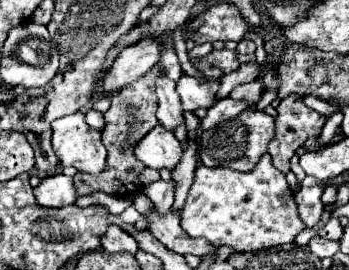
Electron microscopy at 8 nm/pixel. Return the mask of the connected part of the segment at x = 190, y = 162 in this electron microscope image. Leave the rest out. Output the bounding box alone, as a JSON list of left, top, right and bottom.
[172,139,198,213]

